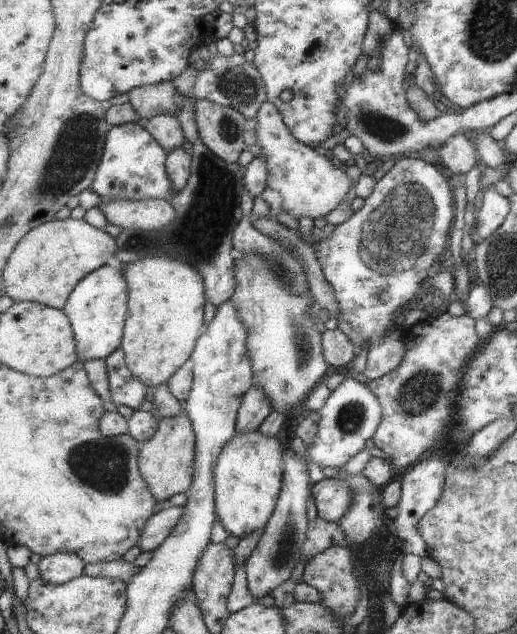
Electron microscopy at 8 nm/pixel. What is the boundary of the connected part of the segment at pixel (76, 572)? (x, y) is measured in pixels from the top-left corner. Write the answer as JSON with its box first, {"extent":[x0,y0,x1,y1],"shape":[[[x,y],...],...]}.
{"extent":[38,553,85,585],"shape":[[[57,553],[42,557],[38,564],[39,576],[56,585],[62,585],[85,575],[84,560],[75,553]]]}

